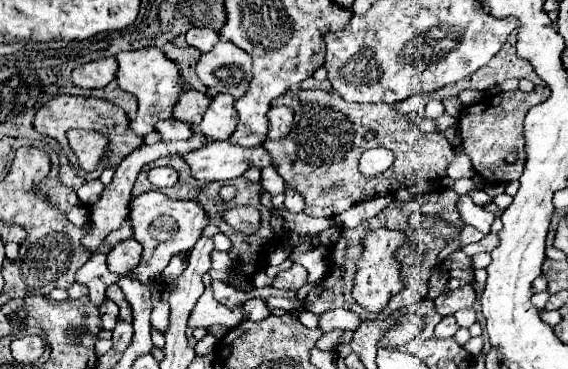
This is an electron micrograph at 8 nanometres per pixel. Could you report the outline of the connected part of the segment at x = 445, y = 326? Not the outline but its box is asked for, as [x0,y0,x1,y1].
[435,316,459,338]

